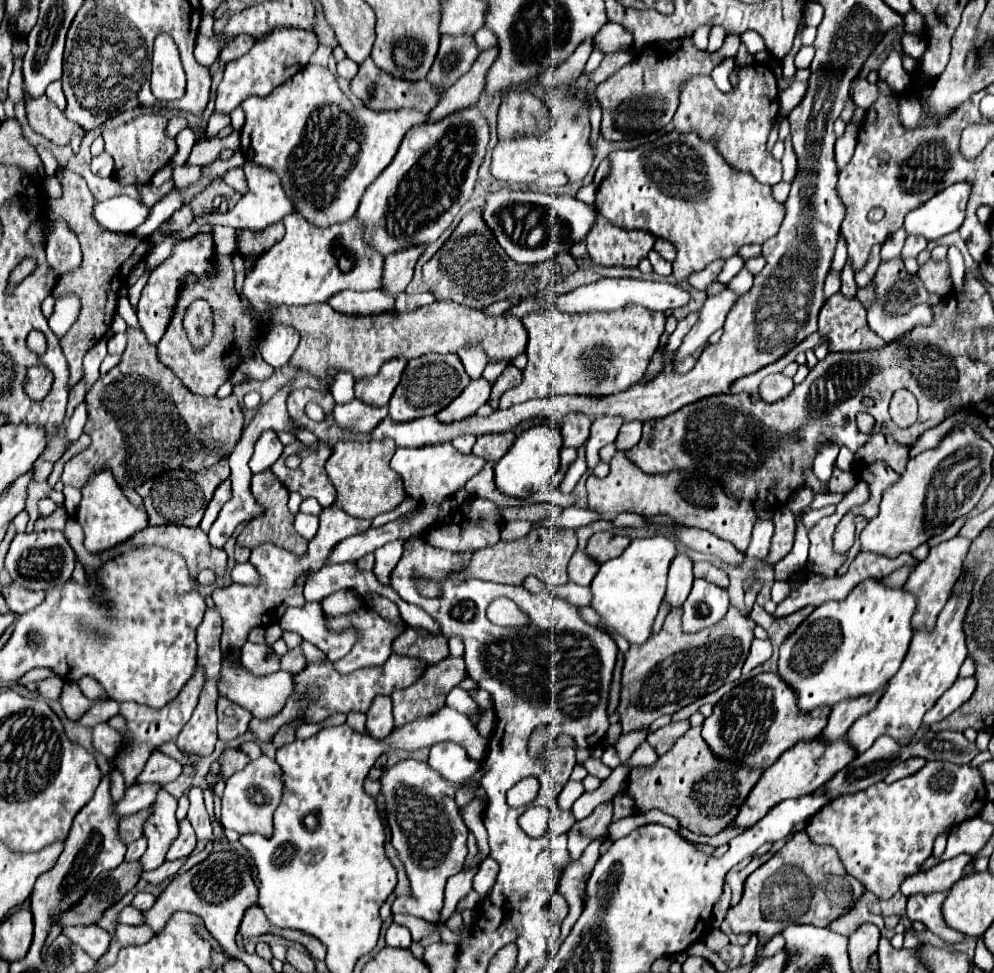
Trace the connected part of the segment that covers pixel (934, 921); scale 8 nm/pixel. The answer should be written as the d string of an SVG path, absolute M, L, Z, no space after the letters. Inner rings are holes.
M934 892L934 894L914 894L908 898L906 904L906 916L914 922L920 920L930 932L934 932L936 936L944 938L948 944L960 942L965 935L950 930L946 926L946 922L942 920L942 912L940 912L940 904L946 898L946 892Z

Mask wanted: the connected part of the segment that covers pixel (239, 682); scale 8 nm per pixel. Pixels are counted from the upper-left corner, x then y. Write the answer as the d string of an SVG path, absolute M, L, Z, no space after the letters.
M230 656L230 658L222 660L222 680L218 684L218 690L220 690L220 696L226 696L228 700L244 706L254 717L267 720L282 710L286 700L294 692L294 674L280 670L276 674L256 678L248 670L240 668L238 662L234 662L234 658Z

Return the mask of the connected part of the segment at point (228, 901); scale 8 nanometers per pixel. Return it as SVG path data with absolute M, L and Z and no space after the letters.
M214 852L204 862L192 866L184 874L176 874L168 888L164 890L164 894L156 900L156 904L150 910L142 912L142 918L144 924L158 934L174 912L184 910L198 914L204 918L208 932L222 946L222 950L230 956L240 956L240 950L236 946L236 932L246 908L254 904L256 898L258 888L252 880L248 862L236 852Z

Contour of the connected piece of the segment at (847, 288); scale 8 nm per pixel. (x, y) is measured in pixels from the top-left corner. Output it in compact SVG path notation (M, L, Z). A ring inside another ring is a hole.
M850 262L844 266L842 270L842 288L840 292L846 296L846 298L854 298L856 292L858 292L858 284L854 282L854 270L850 268Z

